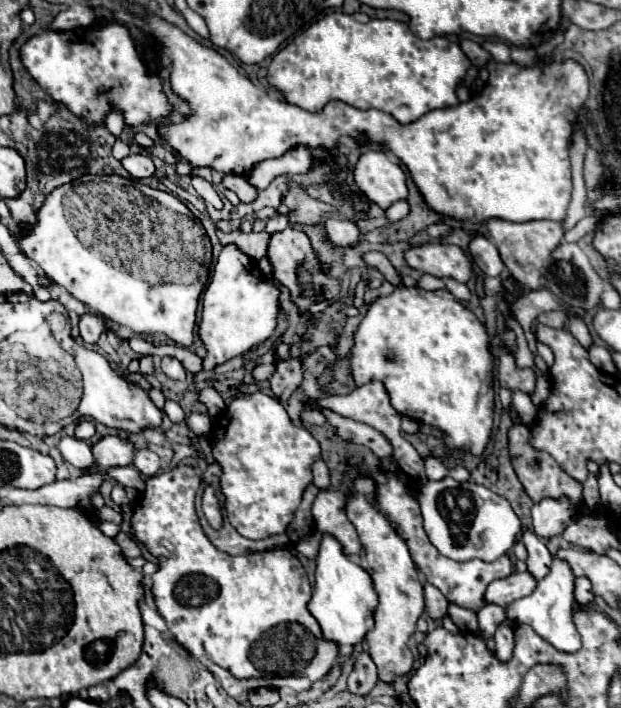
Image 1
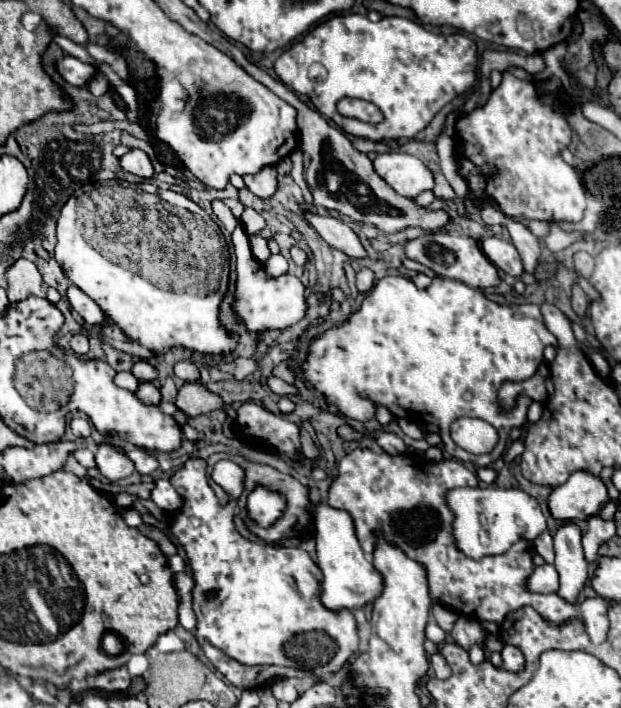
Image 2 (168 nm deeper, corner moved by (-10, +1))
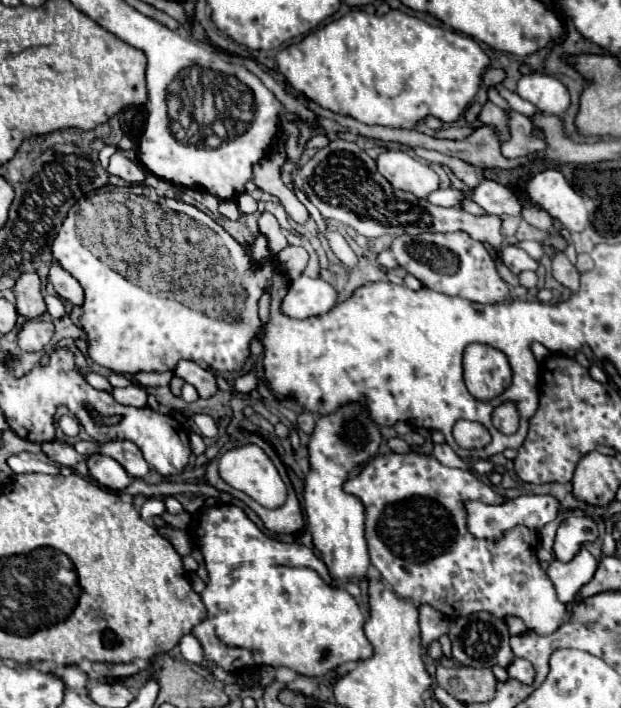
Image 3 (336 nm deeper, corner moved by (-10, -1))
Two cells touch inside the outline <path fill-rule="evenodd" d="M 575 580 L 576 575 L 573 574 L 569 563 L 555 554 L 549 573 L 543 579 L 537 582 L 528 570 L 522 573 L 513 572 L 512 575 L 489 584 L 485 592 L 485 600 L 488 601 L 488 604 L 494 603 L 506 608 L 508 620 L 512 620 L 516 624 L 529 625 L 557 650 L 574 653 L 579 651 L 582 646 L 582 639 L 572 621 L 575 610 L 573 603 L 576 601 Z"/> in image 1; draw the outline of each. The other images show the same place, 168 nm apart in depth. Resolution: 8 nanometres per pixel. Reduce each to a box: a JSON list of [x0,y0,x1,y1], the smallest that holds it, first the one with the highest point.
[[506,554,582,653],[485,570,537,608]]

